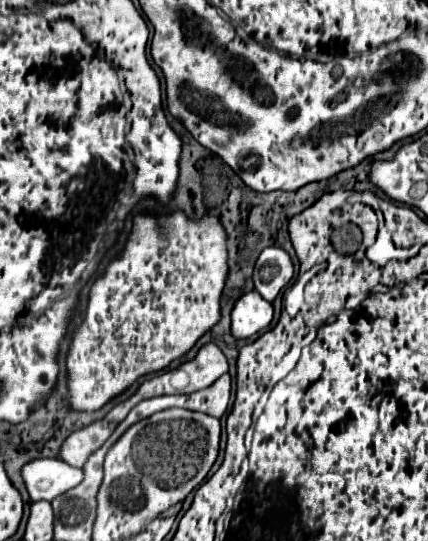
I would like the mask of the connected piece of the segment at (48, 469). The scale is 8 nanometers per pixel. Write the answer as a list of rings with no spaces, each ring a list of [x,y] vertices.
[[[32,459],[20,471],[28,495],[32,501],[52,501],[64,491],[72,489],[82,481],[82,469],[70,467],[58,459]]]

